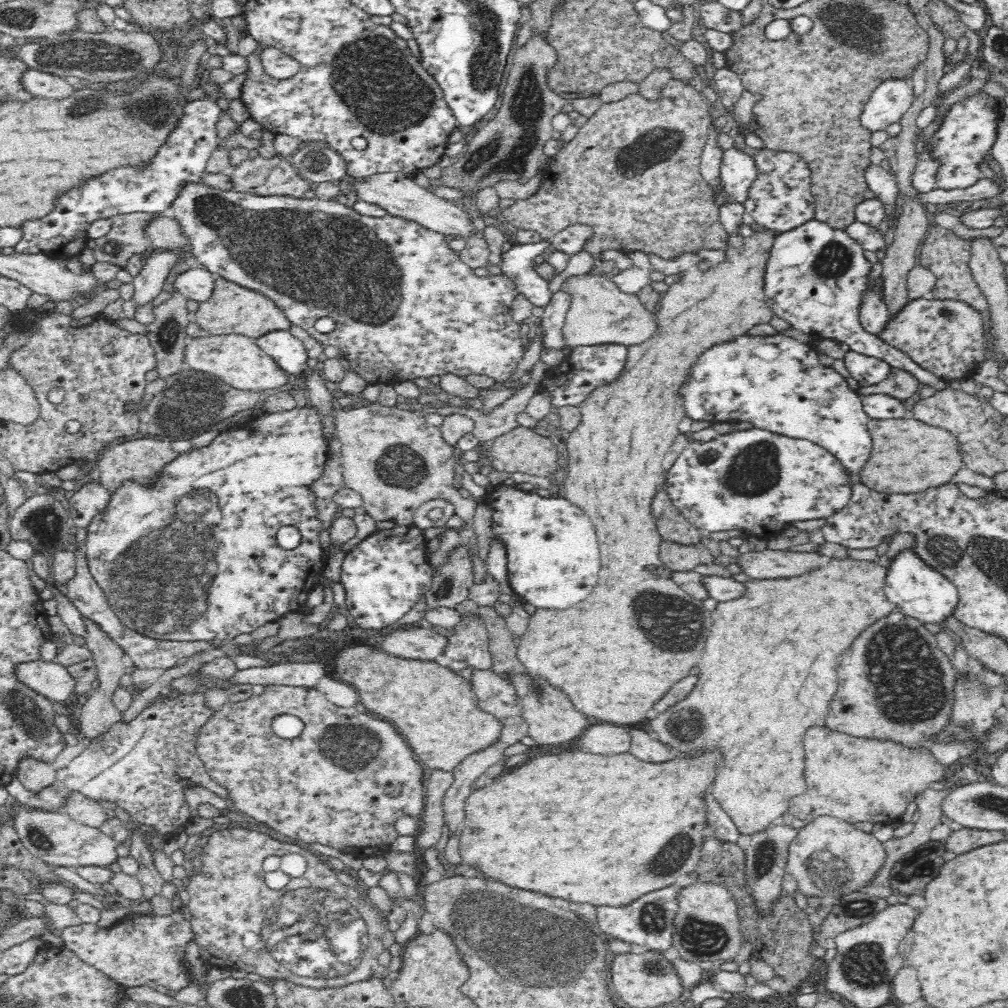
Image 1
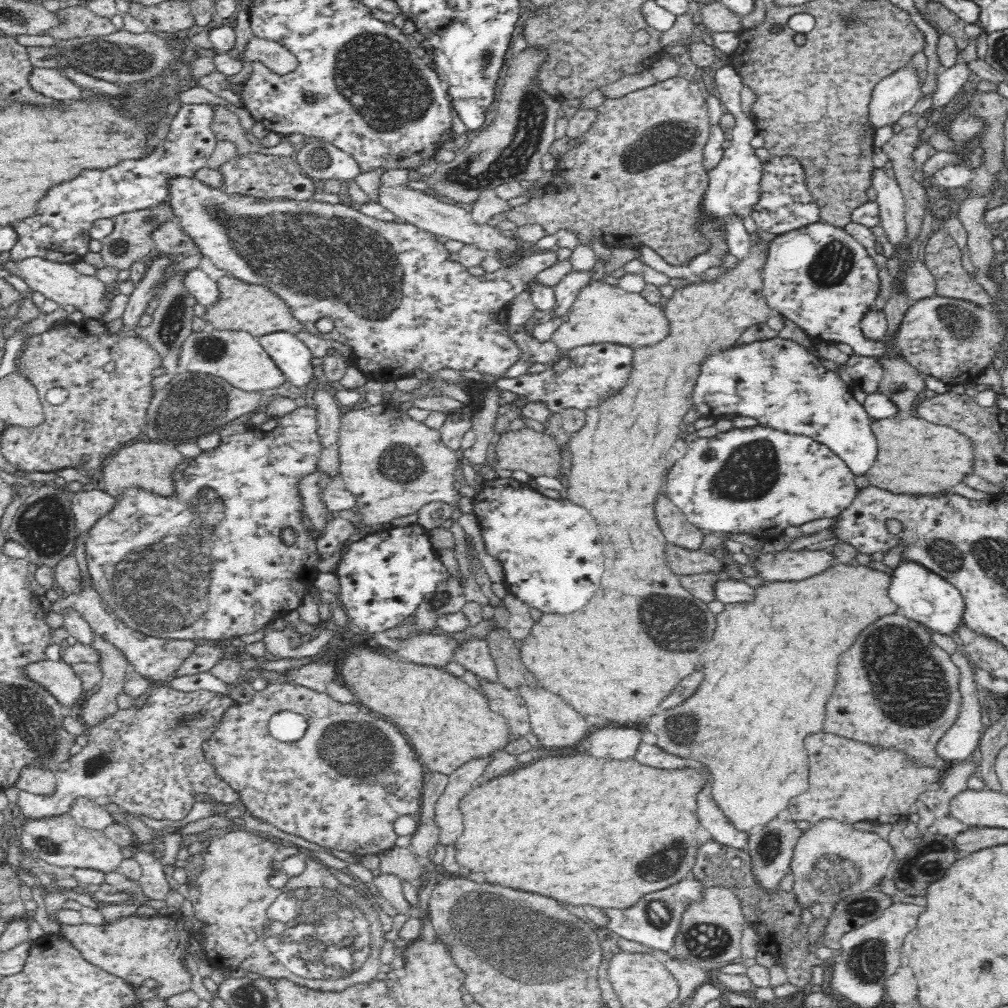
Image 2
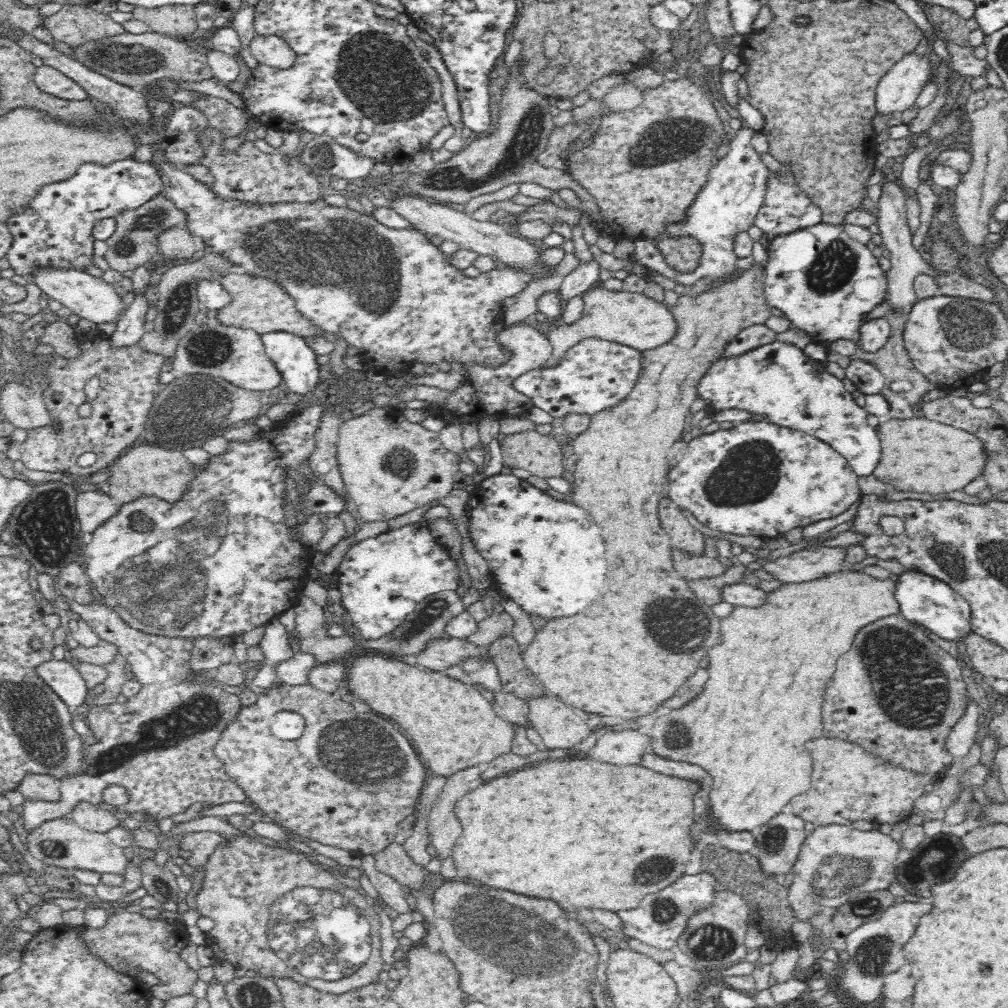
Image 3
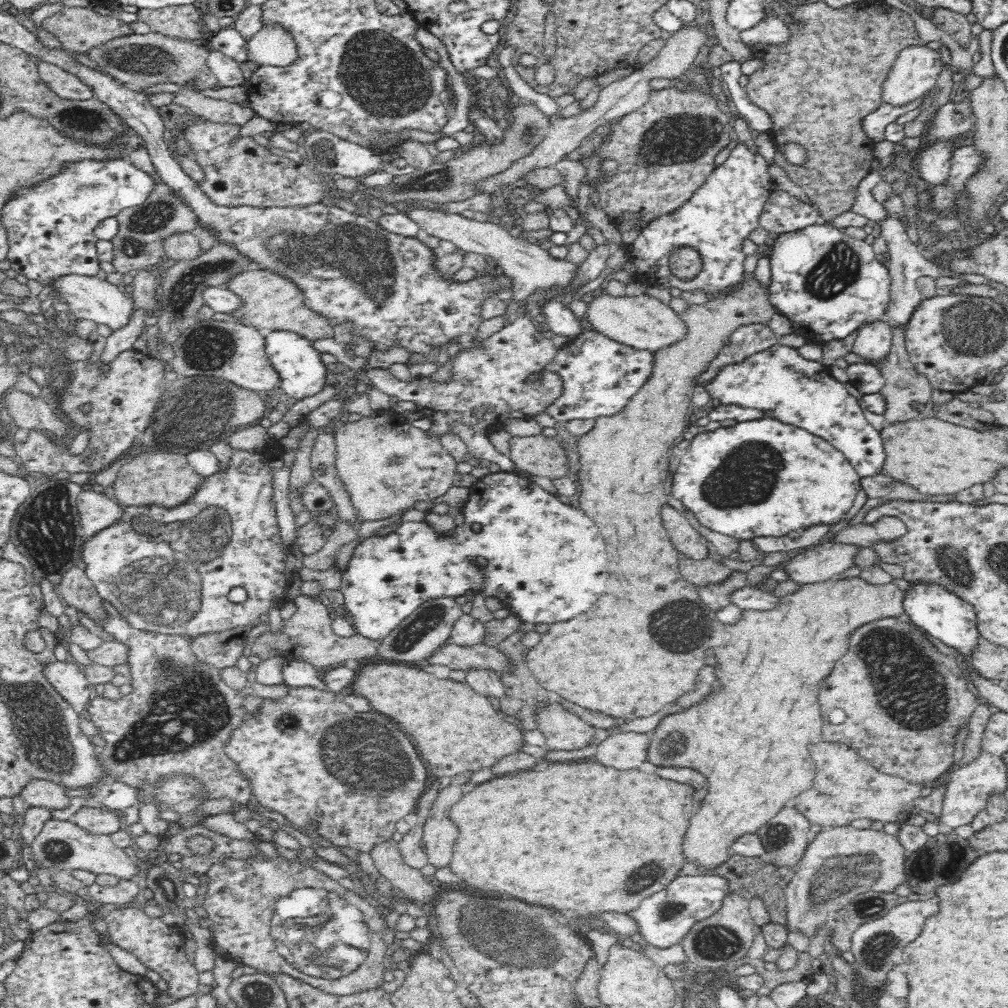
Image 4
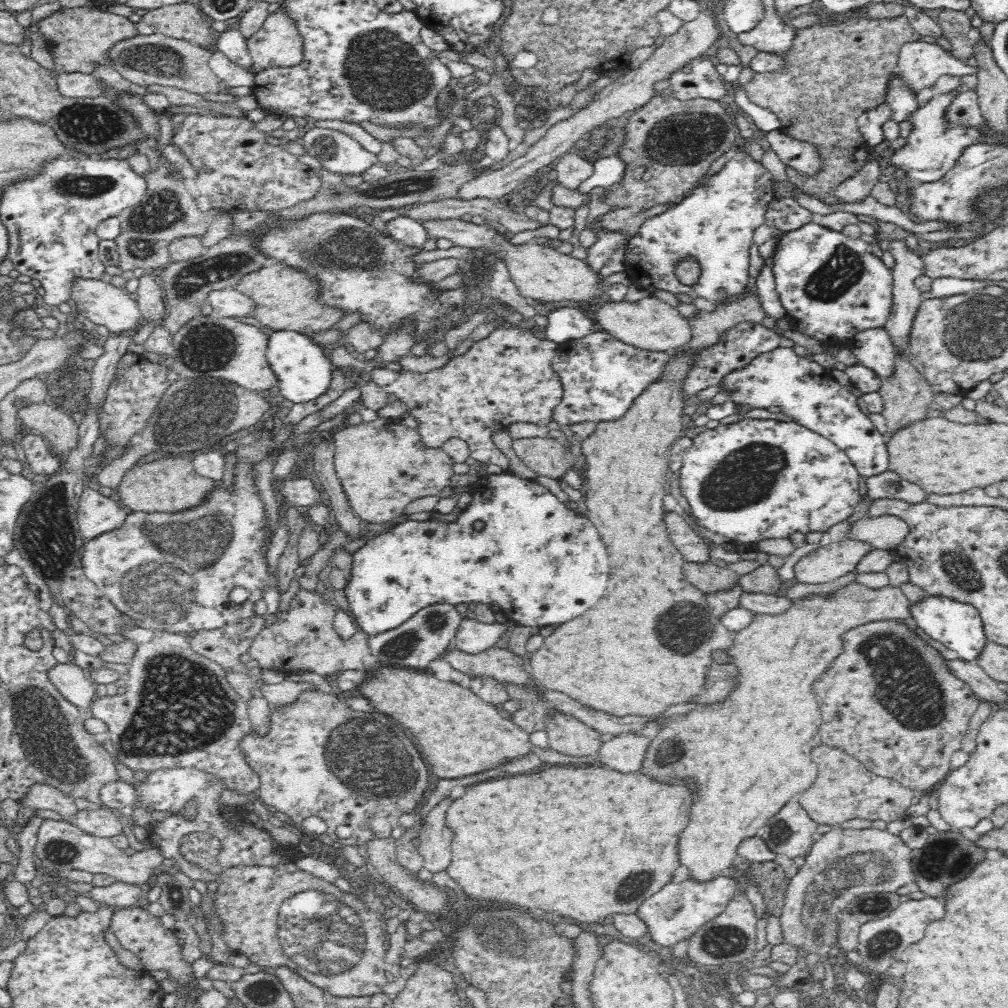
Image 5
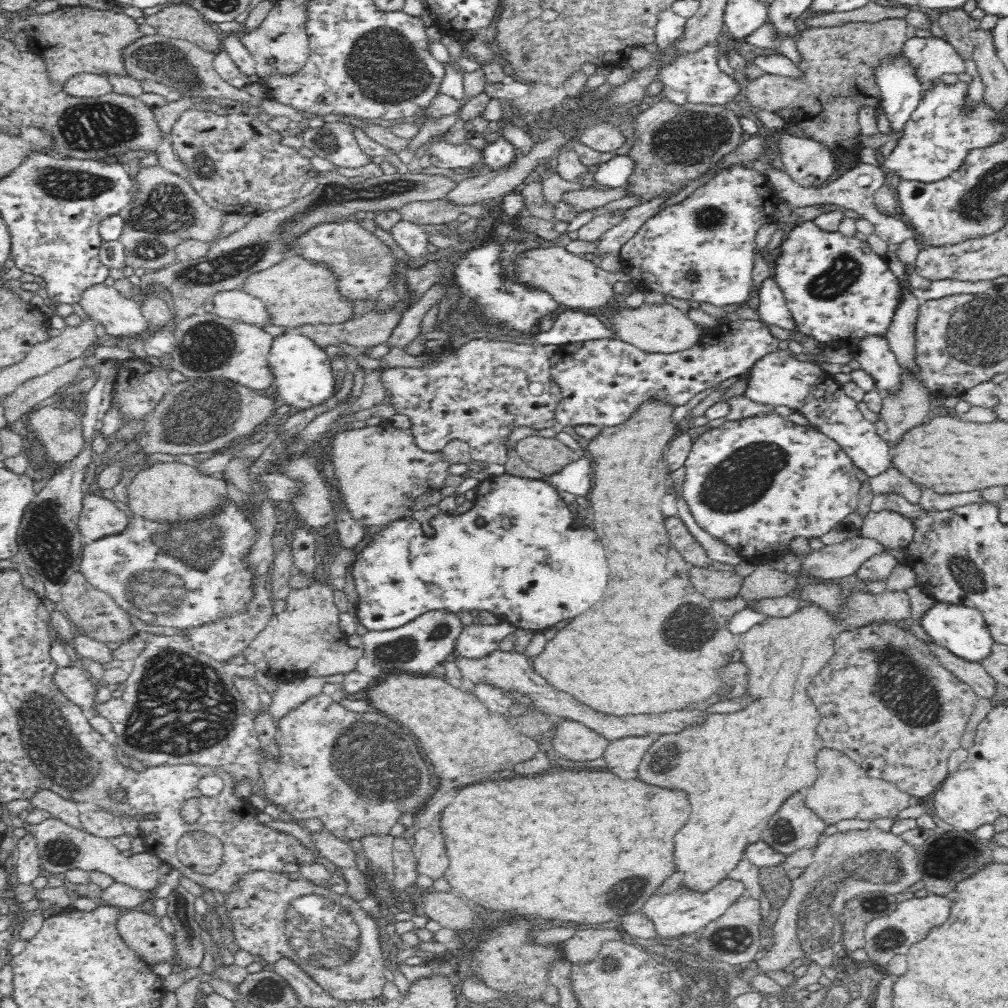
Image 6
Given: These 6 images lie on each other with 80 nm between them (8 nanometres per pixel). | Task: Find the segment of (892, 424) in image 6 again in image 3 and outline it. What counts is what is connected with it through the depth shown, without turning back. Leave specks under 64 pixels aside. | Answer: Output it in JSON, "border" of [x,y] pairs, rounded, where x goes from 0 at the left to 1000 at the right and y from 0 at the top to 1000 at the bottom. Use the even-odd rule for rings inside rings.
{"border":[[[886,310],[879,311],[878,314],[881,316],[884,324],[884,333],[880,341],[873,345],[871,349],[853,349],[851,345],[848,347],[847,352],[843,353],[843,357],[855,356],[868,363],[877,372],[878,382],[873,391],[877,392],[881,402],[883,402],[883,409],[879,412],[879,416],[905,416],[909,415],[906,403],[913,401],[921,389],[927,383],[922,377],[907,363],[901,346],[899,346],[896,330],[898,322],[900,321],[901,310],[895,312],[886,312]]]}

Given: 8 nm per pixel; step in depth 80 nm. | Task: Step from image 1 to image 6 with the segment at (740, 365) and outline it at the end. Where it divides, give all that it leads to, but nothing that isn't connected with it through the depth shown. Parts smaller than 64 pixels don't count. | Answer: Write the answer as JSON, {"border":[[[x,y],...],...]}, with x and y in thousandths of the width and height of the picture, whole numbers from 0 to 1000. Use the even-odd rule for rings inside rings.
{"border":[[[782,346],[754,355],[745,367],[733,375],[742,375],[738,389],[750,400],[780,403],[798,413],[806,423],[827,436],[846,456],[848,462],[863,474],[883,464],[885,443],[871,433],[865,419],[857,416],[850,399],[842,394],[823,370],[804,358],[790,356]]]}

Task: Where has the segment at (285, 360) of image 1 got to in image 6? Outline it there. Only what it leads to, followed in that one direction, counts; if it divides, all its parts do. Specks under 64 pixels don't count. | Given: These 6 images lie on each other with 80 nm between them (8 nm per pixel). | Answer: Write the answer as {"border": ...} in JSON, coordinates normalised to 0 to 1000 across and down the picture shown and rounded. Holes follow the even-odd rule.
{"border":[[[285,327],[273,335],[266,361],[271,371],[271,381],[274,381],[273,394],[282,397],[284,402],[296,409],[321,401],[333,389],[333,377],[329,372],[325,352],[320,345],[295,328]]]}

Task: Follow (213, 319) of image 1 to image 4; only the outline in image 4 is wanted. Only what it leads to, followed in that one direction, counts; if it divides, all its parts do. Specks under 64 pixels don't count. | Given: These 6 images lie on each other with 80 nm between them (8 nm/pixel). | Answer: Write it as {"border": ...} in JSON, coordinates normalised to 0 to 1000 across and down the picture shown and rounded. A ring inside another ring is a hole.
{"border":[[[257,266],[236,272],[236,275],[226,281],[224,286],[242,298],[243,304],[230,313],[232,313],[232,317],[243,323],[253,324],[262,330],[286,327],[298,331],[310,339],[315,336],[330,335],[327,314],[306,305],[303,291],[297,286],[297,282],[284,273],[275,272],[272,268]]]}

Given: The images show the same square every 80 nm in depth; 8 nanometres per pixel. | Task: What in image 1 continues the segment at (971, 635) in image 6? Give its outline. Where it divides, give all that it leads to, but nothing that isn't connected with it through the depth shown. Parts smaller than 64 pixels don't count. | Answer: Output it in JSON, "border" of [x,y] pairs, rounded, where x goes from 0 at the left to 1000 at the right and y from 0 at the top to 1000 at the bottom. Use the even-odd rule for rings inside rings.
{"border":[[[904,544],[896,546],[885,556],[883,563],[880,564],[877,587],[890,605],[927,625],[937,623],[937,617],[946,611],[946,605],[952,599],[951,585],[945,577],[913,556],[905,549]]]}

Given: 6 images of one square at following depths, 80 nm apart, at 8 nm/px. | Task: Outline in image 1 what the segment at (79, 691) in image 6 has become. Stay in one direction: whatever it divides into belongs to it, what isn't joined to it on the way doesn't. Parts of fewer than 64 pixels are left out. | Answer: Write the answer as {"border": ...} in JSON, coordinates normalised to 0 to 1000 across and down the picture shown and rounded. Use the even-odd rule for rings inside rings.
{"border":[[[42,654],[24,657],[16,661],[16,670],[26,681],[56,696],[67,698],[75,688],[75,674],[60,658]]]}

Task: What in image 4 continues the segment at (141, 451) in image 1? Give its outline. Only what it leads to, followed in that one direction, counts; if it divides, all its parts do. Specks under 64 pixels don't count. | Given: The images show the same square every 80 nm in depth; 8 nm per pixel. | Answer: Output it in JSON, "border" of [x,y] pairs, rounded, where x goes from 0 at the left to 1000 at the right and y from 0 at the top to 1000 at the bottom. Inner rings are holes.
{"border":[[[149,446],[133,451],[125,462],[121,462],[108,488],[123,504],[158,502],[158,504],[171,505],[193,494],[201,478],[202,473],[188,462],[185,450]]]}

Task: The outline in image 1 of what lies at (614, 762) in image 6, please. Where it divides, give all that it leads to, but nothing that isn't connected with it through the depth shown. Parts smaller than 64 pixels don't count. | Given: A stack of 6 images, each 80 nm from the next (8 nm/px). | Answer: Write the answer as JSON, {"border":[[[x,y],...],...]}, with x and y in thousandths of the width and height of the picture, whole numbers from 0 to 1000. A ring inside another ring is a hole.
{"border":[[[597,716],[585,719],[575,732],[575,740],[581,746],[595,750],[613,750],[623,748],[628,736],[624,720]]]}

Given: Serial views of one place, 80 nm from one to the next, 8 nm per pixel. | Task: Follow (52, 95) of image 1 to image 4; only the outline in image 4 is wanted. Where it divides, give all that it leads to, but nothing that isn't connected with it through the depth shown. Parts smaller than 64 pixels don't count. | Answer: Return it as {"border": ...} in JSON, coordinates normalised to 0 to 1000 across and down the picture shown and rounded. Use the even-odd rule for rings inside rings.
{"border":[[[34,56],[33,59],[38,65],[38,70],[40,70],[40,76],[60,97],[89,99],[94,96],[93,88],[85,83],[85,80],[79,75],[70,73],[52,62],[45,62],[44,59],[37,58],[37,56]]]}

